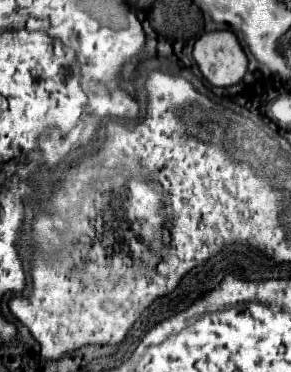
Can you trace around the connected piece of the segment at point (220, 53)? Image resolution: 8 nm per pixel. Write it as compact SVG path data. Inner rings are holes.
M211 31L199 37L193 59L205 79L215 87L235 85L247 71L247 57L231 31Z

